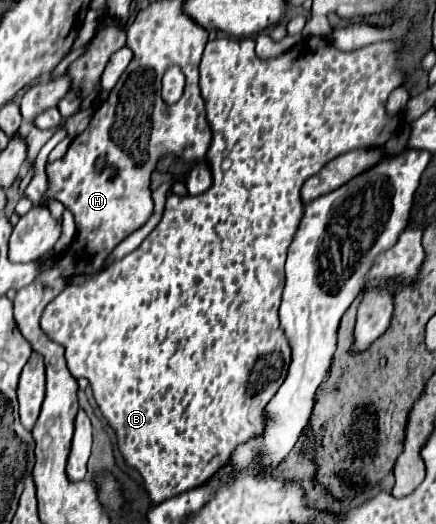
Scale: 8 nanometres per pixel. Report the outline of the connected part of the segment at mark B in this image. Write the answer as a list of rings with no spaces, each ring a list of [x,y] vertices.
[[[313,36],[305,38],[279,57],[261,60],[255,54],[253,38],[219,38],[207,42],[199,64],[199,86],[201,96],[205,100],[207,120],[213,132],[211,146],[205,156],[205,162],[209,164],[209,170],[213,174],[211,188],[199,196],[169,194],[161,222],[137,250],[109,264],[101,274],[89,278],[87,282],[67,286],[57,298],[53,298],[45,306],[41,316],[43,332],[51,340],[65,346],[65,358],[71,374],[89,380],[103,418],[117,434],[117,448],[123,454],[125,464],[139,470],[145,482],[145,490],[153,504],[161,504],[173,496],[179,496],[179,492],[199,488],[231,460],[231,454],[239,444],[245,444],[263,432],[265,404],[269,404],[277,388],[283,384],[287,368],[291,364],[291,348],[289,342],[285,340],[285,334],[279,328],[277,312],[285,284],[287,248],[303,216],[303,202],[299,194],[301,186],[309,176],[317,174],[329,160],[357,148],[383,148],[385,142],[399,132],[403,120],[389,120],[389,114],[385,110],[389,94],[407,82],[407,74],[399,68],[397,52],[399,46],[395,42],[377,42],[373,46],[347,54],[337,50],[329,40]]]

